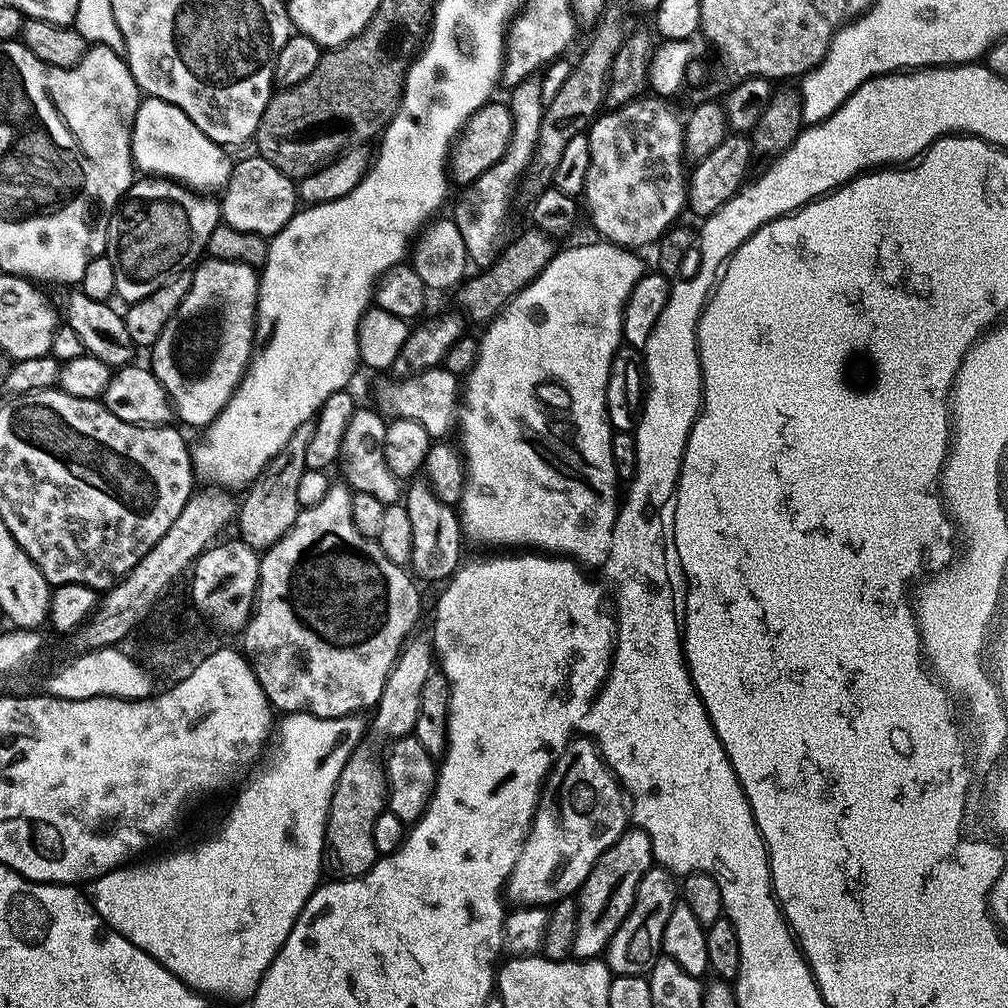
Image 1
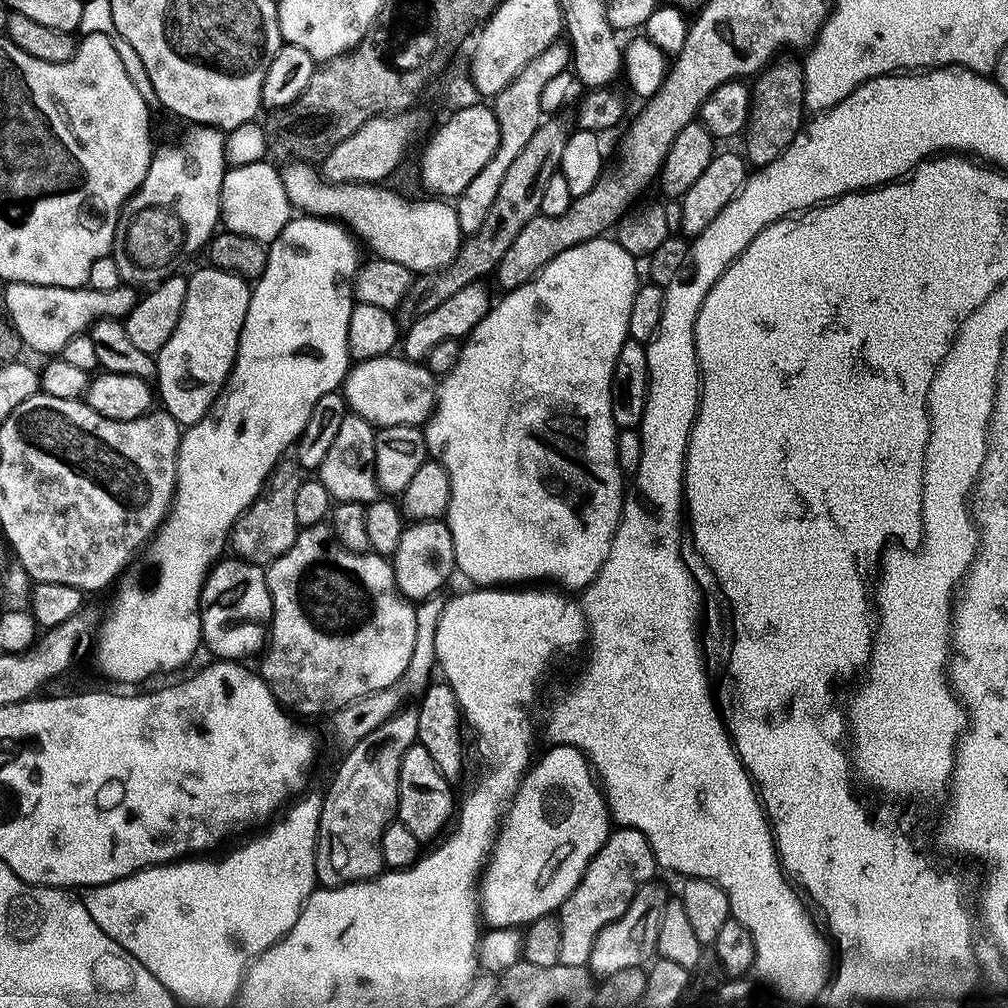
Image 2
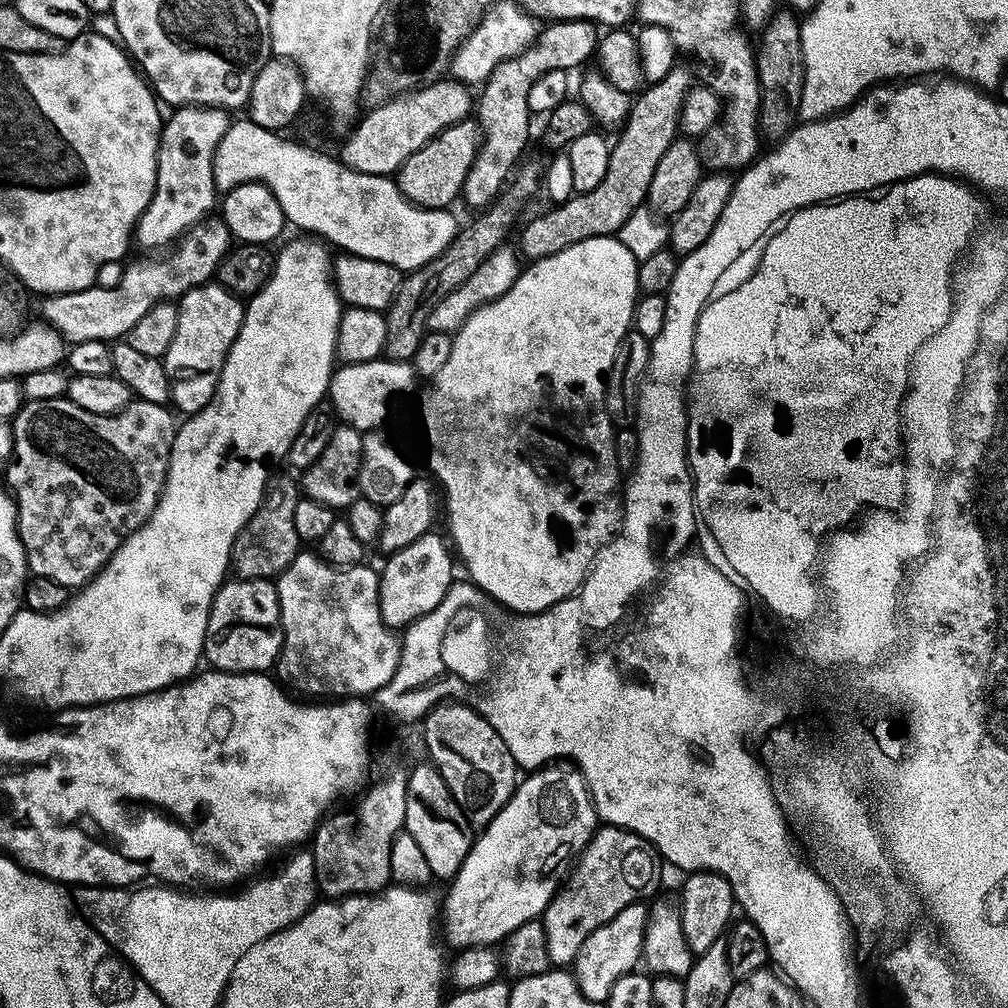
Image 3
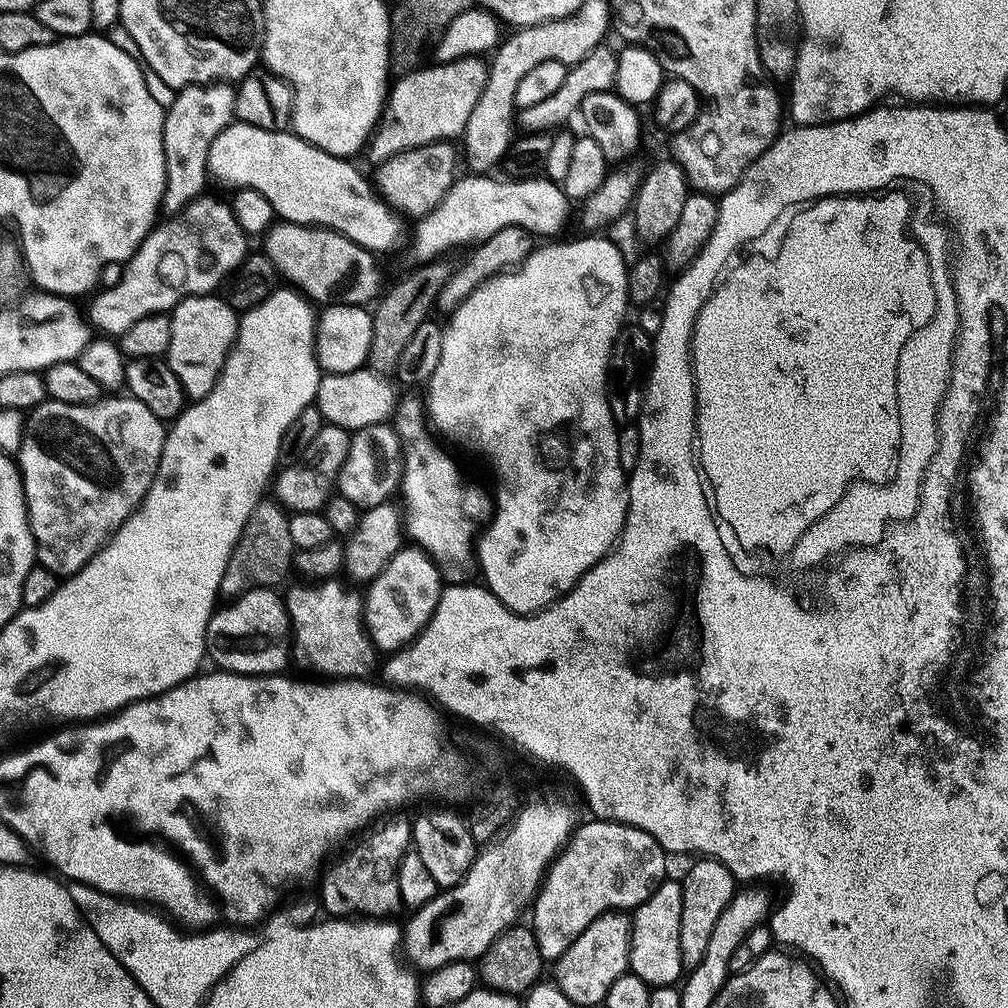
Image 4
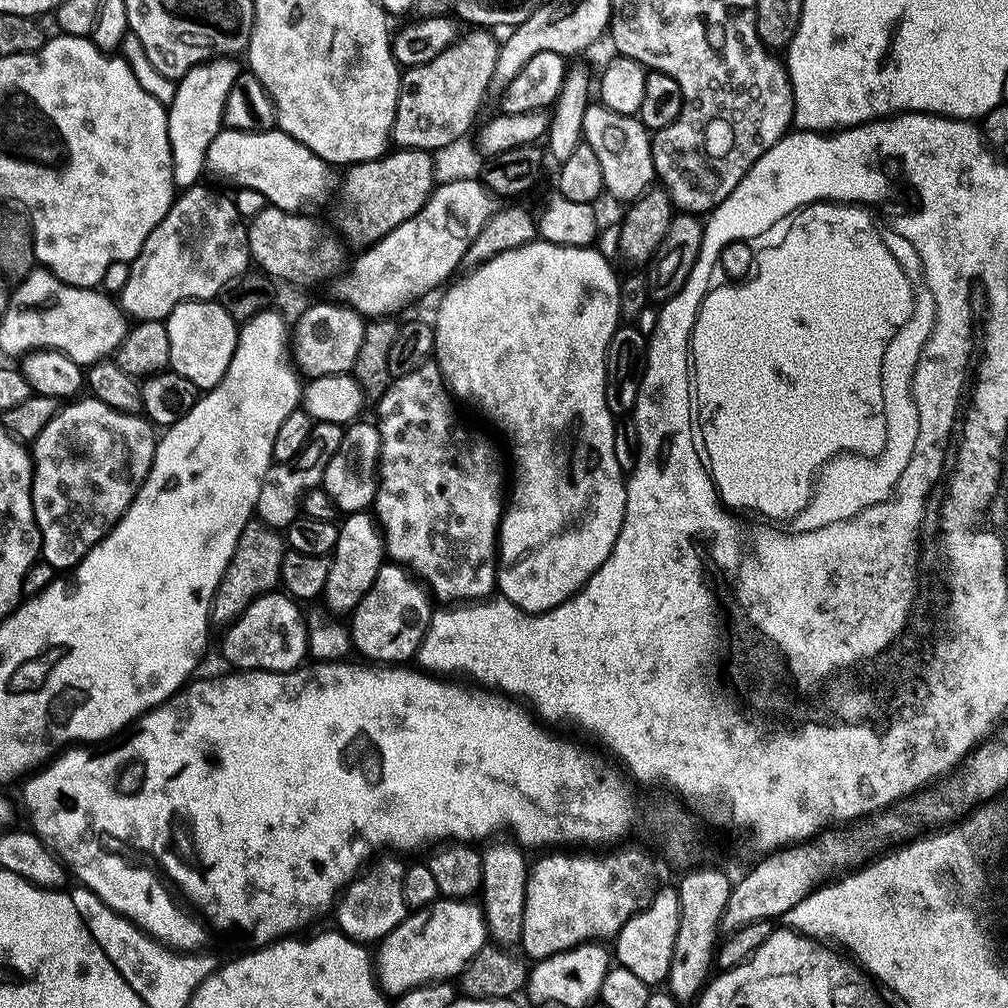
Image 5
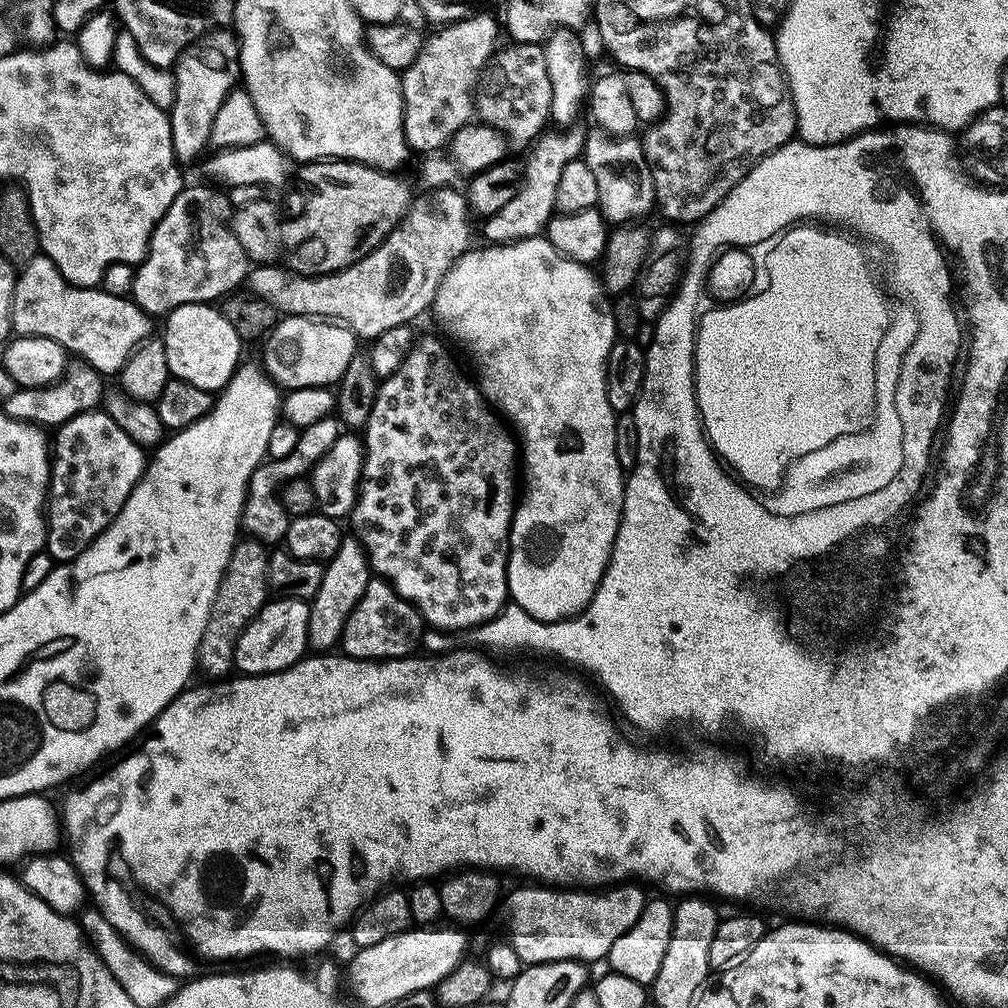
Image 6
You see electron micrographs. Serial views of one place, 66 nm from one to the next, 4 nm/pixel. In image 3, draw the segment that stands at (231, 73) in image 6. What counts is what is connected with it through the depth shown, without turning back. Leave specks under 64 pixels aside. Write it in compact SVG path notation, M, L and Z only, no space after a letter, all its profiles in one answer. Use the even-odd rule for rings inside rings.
M182 108L171 113L172 121L163 125L160 133L158 182L156 193L142 218L136 224L134 237L144 248L164 248L175 245L218 208L215 184L215 156L219 144L230 127L229 113L222 108Z

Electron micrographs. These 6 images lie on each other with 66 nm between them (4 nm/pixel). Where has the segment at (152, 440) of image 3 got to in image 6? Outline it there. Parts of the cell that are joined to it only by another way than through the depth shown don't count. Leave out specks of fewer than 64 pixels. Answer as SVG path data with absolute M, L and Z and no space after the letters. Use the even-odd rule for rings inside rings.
M103 410L82 414L63 424L55 433L54 459L43 469L43 487L52 488L55 484L66 483L68 476L64 471L67 470L68 464L93 464L88 472L88 488L92 492L99 490L100 483L104 480L104 472L108 472L112 481L109 482L108 489L101 494L100 500L84 500L82 493L74 493L73 504L69 508L56 496L48 496L45 500L43 497L38 510L40 525L44 527L42 552L53 566L70 566L75 560L82 558L84 551L94 546L96 539L120 517L122 504L116 499L119 496L131 496L133 488L139 486L140 477L148 468L148 458L149 453L141 448L138 442L134 442L134 438L126 434L126 430L122 430L122 426L118 426L118 422L114 422L114 418Z

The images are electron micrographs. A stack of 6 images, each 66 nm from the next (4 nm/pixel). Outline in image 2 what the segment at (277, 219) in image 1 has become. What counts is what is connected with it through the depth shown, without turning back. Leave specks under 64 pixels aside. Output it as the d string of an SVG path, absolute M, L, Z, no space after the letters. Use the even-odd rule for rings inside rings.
M261 162L252 165L231 167L224 174L222 198L220 199L220 218L223 227L242 238L254 238L254 242L265 246L271 246L280 237L282 230L286 230L288 223L294 219L294 209L290 198L287 197L281 169L276 169L268 163Z

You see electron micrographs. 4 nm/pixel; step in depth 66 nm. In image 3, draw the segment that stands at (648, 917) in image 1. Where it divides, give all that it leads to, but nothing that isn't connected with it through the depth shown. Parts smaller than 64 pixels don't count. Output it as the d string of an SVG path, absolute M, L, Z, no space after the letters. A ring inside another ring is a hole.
M647 903L631 904L618 918L614 918L606 926L594 930L579 945L574 959L574 975L582 994L590 1002L607 1005L614 986L623 976L637 971L644 958L644 943L648 933L648 914L650 908Z

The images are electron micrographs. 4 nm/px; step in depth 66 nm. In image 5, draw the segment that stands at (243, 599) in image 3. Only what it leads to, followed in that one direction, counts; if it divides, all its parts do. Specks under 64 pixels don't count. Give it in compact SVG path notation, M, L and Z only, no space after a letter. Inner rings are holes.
M277 590L253 600L249 608L227 629L224 656L240 672L295 672L309 659L309 621L300 613L301 605Z

